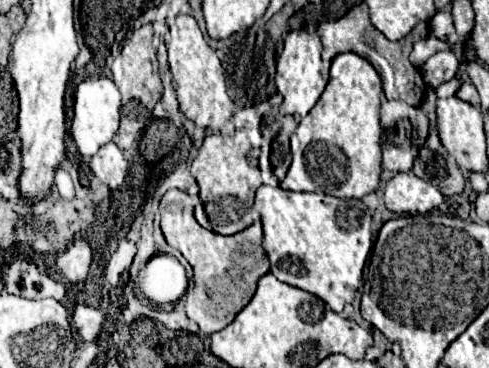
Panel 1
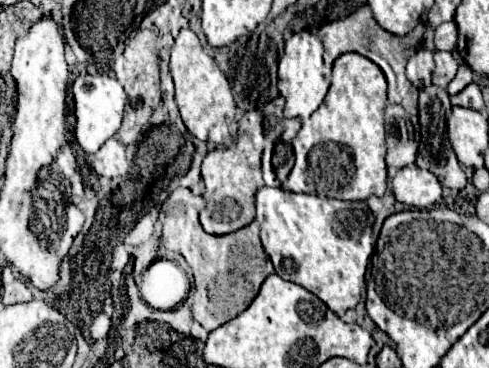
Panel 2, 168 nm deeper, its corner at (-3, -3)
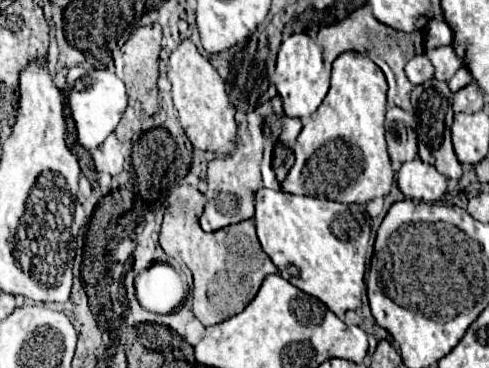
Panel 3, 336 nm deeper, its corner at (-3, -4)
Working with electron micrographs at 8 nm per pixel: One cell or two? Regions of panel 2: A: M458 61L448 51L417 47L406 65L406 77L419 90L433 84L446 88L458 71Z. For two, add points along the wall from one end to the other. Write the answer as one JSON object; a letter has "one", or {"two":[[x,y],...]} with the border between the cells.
{"A":{"two":[[433,51],[434,67],[430,77],[431,83]]}}

